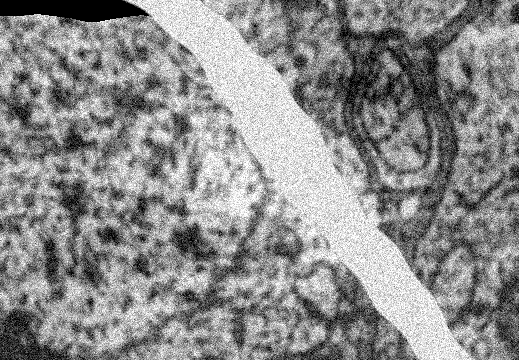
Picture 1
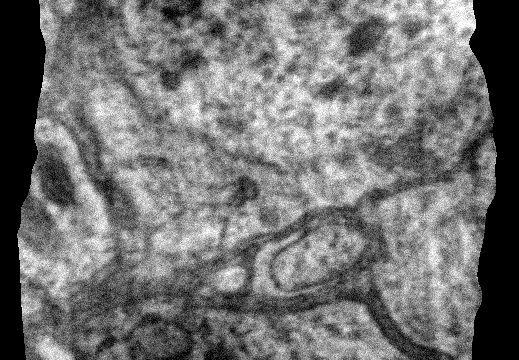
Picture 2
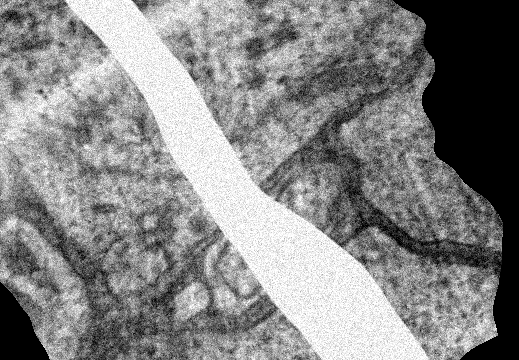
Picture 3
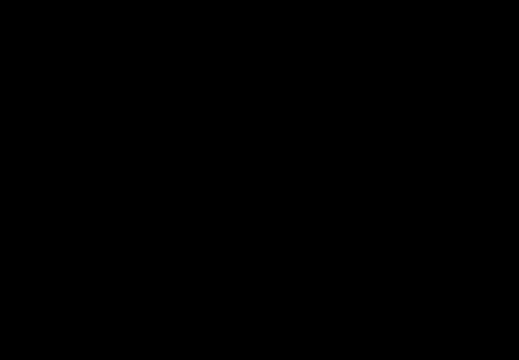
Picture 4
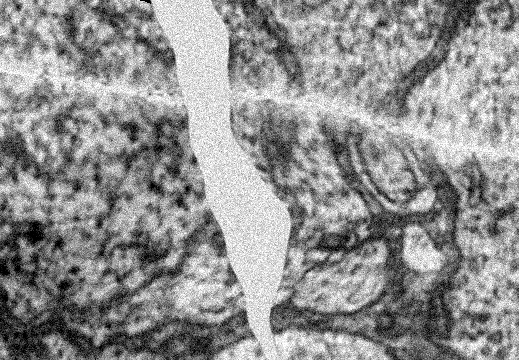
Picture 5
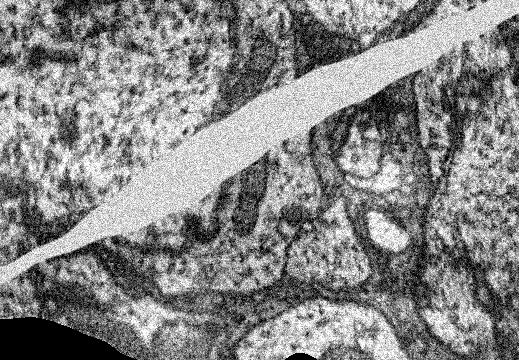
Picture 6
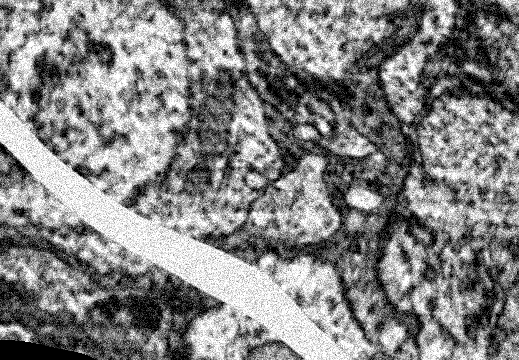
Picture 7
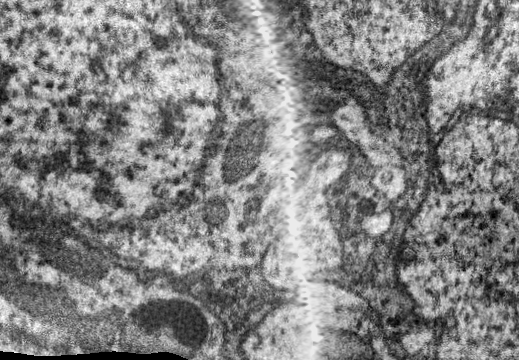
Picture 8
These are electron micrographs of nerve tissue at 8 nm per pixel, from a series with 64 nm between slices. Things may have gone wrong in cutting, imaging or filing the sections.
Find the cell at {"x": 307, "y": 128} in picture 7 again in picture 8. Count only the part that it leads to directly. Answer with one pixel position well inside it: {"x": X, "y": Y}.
{"x": 323, "y": 133}

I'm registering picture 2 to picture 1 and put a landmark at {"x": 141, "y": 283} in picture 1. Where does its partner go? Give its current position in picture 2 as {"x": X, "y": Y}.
{"x": 171, "y": 60}

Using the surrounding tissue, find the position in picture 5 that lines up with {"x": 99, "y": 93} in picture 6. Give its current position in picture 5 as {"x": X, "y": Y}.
{"x": 76, "y": 188}

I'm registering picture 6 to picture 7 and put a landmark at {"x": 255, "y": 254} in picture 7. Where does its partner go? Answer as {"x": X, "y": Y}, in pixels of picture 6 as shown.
{"x": 301, "y": 293}

